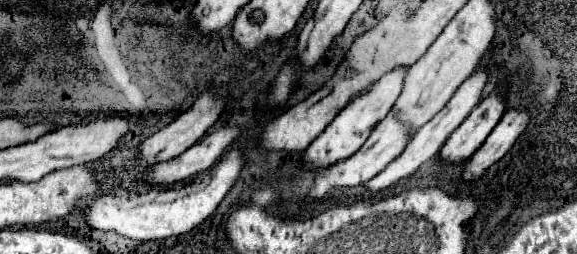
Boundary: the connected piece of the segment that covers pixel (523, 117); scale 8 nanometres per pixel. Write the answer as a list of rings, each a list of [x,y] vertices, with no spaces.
[[[525,108],[507,110],[499,120],[499,124],[493,128],[493,132],[487,136],[487,140],[483,142],[483,146],[469,160],[463,178],[475,180],[491,164],[501,160],[509,152],[509,148],[515,144],[515,140],[523,134],[527,124],[529,124],[529,112]]]

